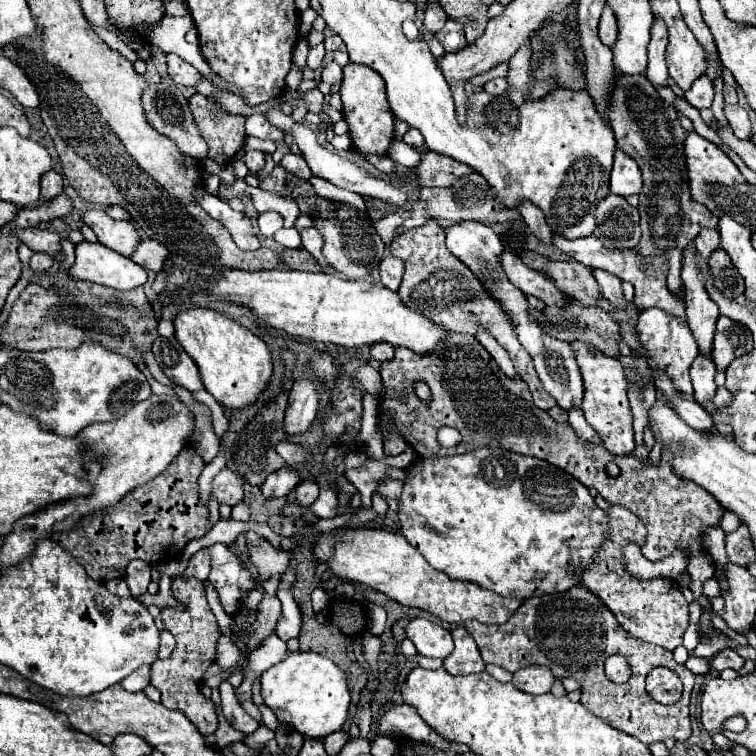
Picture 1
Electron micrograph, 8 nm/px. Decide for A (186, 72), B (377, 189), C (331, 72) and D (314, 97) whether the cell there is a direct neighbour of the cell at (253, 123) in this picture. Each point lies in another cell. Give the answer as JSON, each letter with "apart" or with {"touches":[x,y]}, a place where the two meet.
{"A":"apart","B":{"touches":[274,124]},"C":"apart","D":"apart"}

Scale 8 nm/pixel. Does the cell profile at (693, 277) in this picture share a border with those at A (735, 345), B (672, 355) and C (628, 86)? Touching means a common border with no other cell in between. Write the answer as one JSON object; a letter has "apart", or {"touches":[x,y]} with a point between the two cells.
{"A":{"touches":[713,336]},"B":{"touches":[694,338]},"C":{"touches":[680,270]}}

